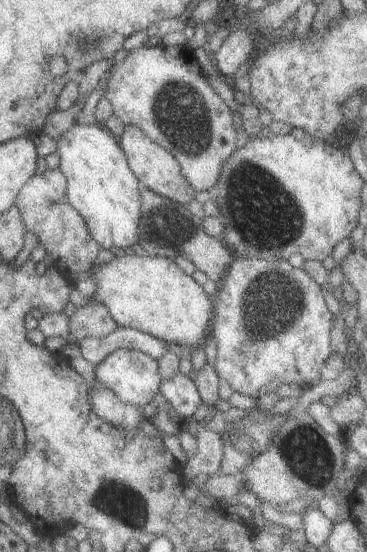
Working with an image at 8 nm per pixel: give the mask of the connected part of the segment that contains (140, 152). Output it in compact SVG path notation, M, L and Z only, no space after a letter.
M124 125L123 132L117 140L120 149L124 152L128 167L136 176L141 188L151 189L163 198L182 205L187 205L190 200L194 199L196 191L181 176L179 163L170 152L150 141L143 132L131 125Z

